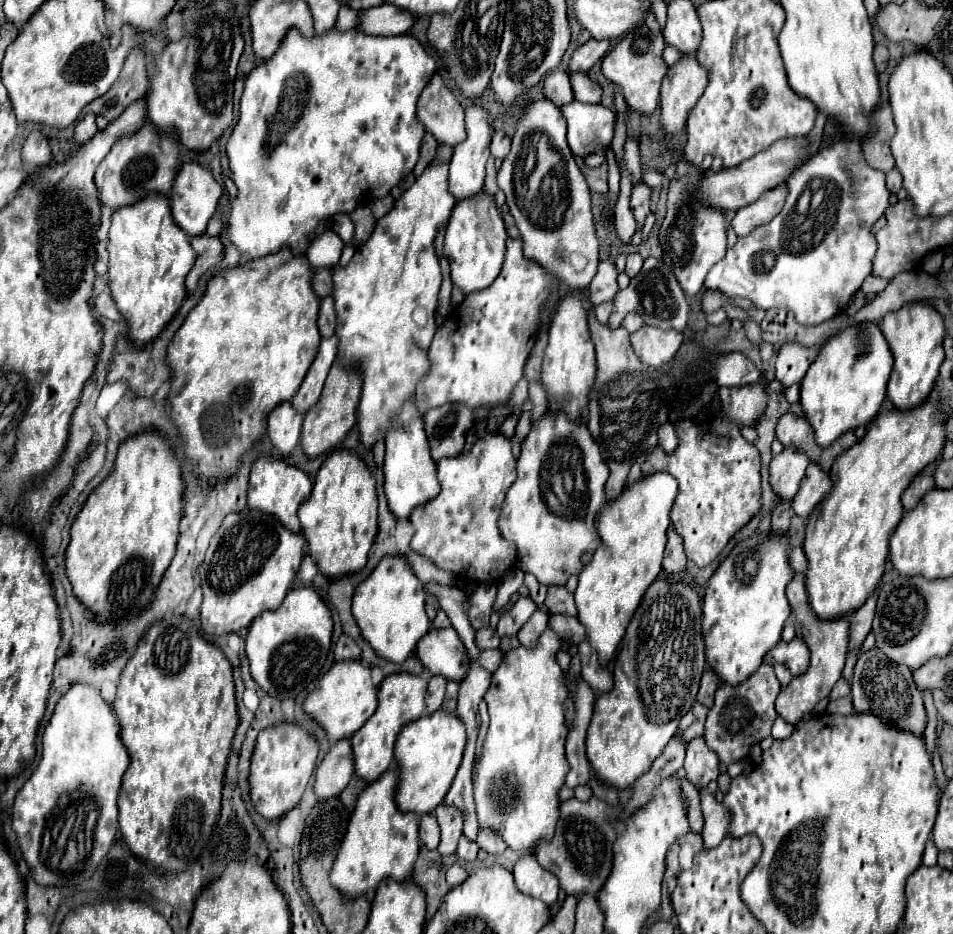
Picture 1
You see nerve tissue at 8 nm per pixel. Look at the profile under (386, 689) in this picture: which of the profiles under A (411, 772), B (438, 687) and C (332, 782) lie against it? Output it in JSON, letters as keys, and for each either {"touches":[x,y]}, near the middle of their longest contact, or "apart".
{"A":{"touches":[398,735]},"B":{"touches":[424,695]},"C":{"touches":[353,756]}}

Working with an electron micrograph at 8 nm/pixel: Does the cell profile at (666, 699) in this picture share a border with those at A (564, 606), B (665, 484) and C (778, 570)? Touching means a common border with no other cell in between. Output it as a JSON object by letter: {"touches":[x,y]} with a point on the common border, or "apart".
{"A":"apart","B":{"touches":[633,615]},"C":{"touches":[702,633]}}

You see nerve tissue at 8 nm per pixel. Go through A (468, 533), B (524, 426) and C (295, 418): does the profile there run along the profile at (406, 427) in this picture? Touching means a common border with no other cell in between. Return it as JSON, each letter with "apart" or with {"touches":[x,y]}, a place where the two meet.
{"A":{"touches":[435,496]},"B":"apart","C":"apart"}

